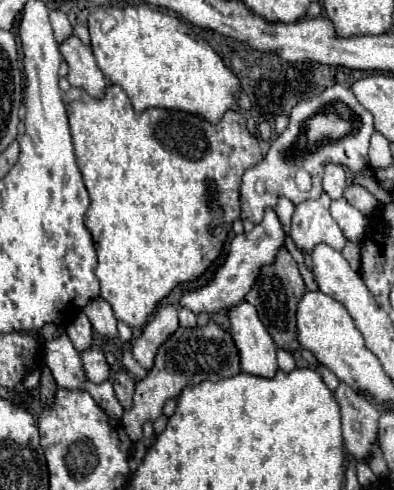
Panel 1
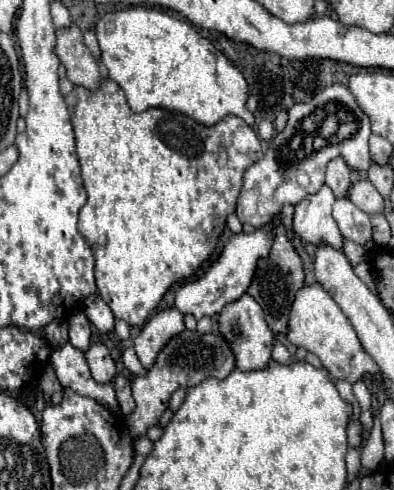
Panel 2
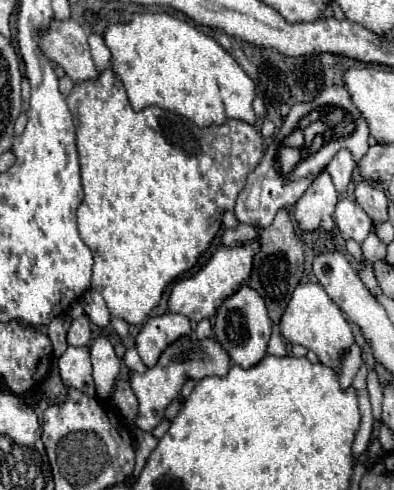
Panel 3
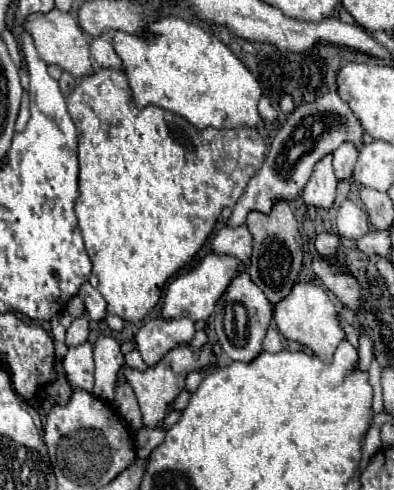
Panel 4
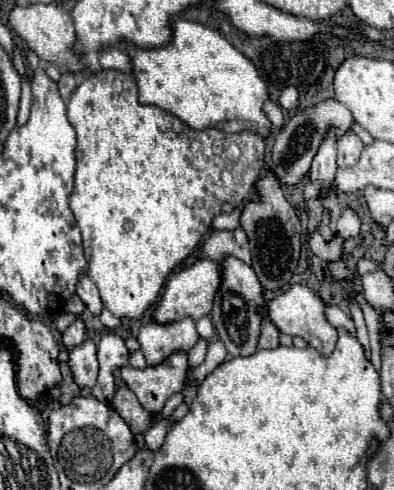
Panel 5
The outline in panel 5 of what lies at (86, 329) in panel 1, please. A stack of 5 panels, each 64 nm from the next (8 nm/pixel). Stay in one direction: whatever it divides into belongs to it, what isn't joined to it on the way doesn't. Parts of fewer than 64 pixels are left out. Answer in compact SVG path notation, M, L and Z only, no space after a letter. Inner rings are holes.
M82 318L74 320L74 322L68 326L68 330L62 334L62 344L64 344L66 348L72 348L72 346L82 344L82 342L84 342L84 332L86 332L86 326L84 326Z

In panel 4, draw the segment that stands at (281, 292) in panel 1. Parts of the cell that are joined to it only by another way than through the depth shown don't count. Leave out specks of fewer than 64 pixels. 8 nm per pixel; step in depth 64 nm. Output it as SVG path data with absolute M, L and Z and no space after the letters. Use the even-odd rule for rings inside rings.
M278 202L268 216L260 212L250 212L246 226L254 236L252 262L248 274L252 276L252 282L266 294L268 302L276 306L280 300L284 300L284 296L288 296L302 270L304 252L302 252L302 238L298 232L296 218L286 202Z

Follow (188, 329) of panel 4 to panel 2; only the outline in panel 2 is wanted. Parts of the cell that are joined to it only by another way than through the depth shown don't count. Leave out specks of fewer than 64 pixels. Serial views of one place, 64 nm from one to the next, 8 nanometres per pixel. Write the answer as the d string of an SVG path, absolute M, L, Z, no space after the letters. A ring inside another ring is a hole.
M166 308L160 310L158 314L154 314L146 326L142 328L142 332L138 334L136 342L134 342L134 350L138 360L142 362L142 366L146 370L152 368L160 348L176 334L184 330L184 322L182 322L182 312L178 308Z

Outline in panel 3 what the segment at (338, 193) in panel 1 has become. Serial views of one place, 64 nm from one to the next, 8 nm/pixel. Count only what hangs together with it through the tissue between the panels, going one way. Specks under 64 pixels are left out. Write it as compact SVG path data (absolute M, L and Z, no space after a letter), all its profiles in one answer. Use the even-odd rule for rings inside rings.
M340 150L332 160L330 164L326 166L326 172L332 176L332 182L334 182L334 188L338 192L346 192L348 184L350 184L350 176L352 176L352 170L354 170L354 160L350 156L348 150Z

